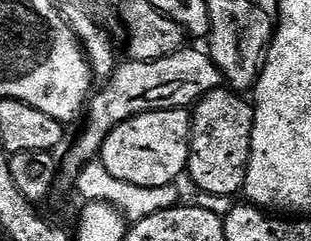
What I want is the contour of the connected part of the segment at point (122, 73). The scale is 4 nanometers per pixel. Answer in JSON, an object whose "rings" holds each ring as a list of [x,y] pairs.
{"rings":[[[183,48],[175,54],[164,56],[164,60],[151,62],[123,61],[103,85],[107,86],[91,97],[84,114],[86,127],[79,132],[74,147],[66,154],[66,159],[61,159],[61,177],[77,179],[78,173],[101,155],[104,140],[108,140],[110,133],[129,118],[146,114],[150,110],[185,110],[193,107],[205,94],[219,89],[223,82],[220,68],[216,68],[205,49]]]}

